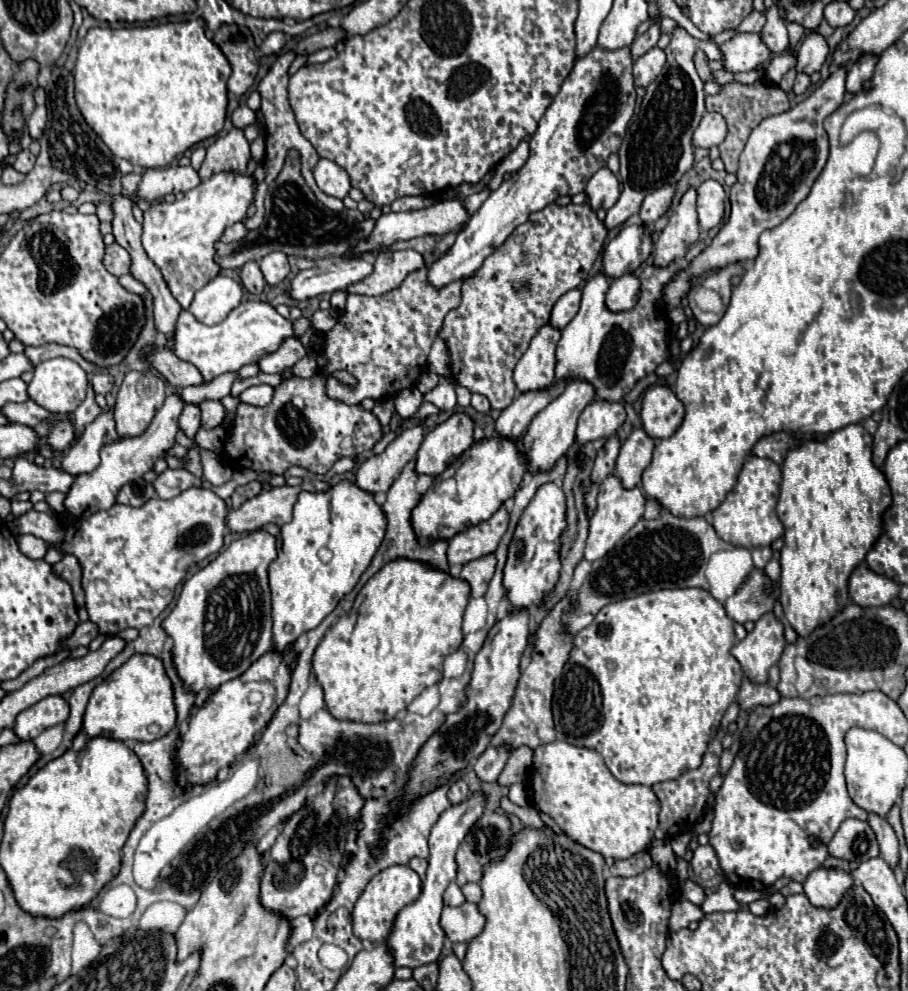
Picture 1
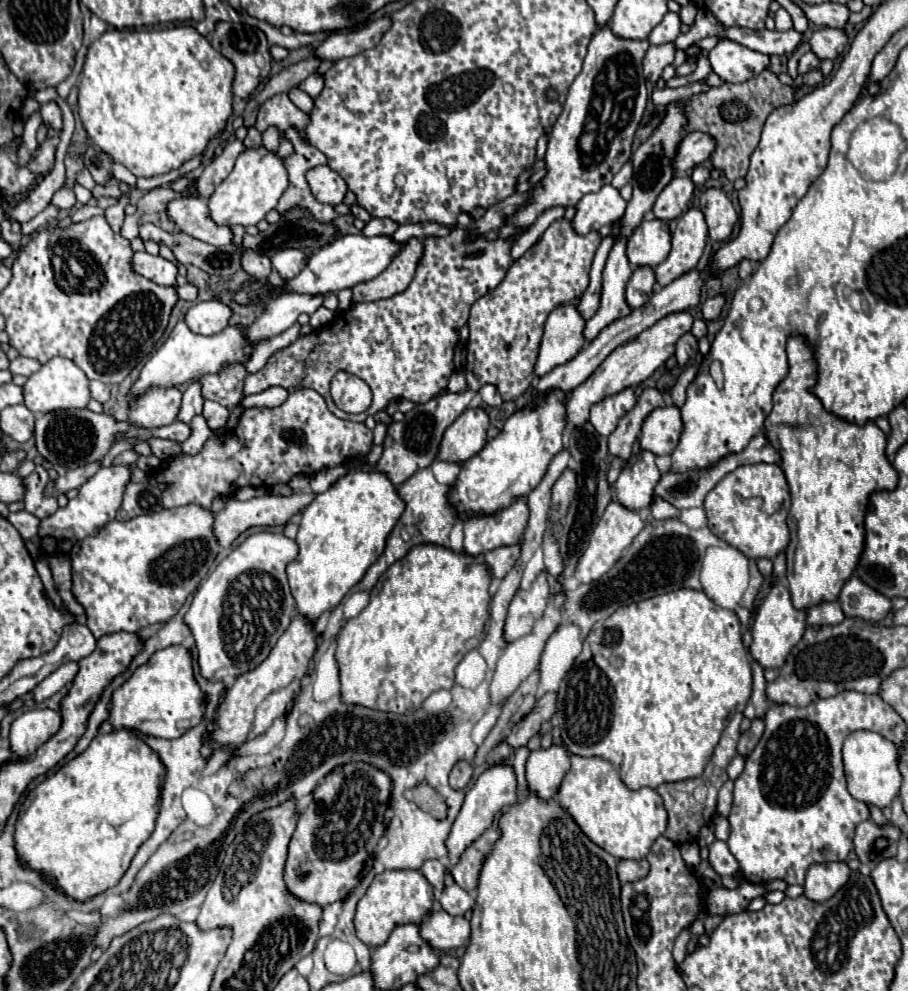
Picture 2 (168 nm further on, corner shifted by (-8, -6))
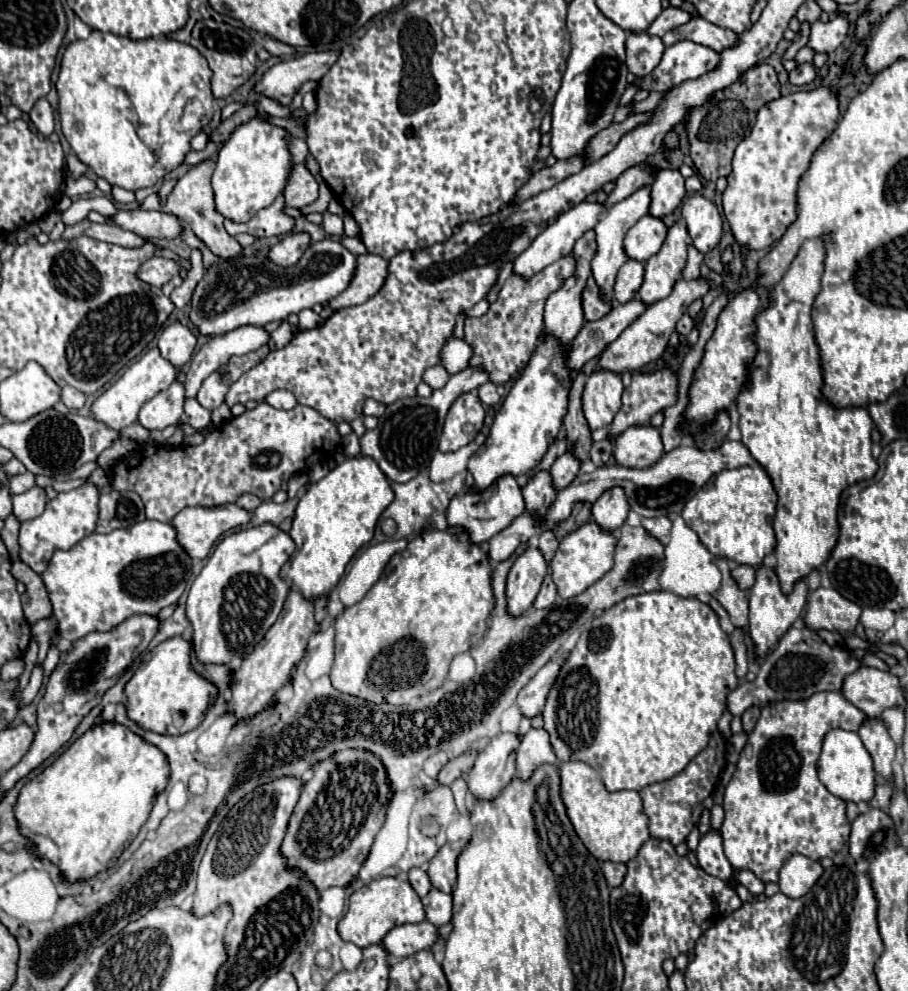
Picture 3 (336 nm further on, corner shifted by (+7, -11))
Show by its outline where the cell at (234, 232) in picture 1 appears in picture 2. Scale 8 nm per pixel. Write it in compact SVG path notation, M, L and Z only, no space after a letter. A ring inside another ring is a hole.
M180 198L172 200L166 208L168 218L174 226L206 244L226 246L232 240L232 232L228 226L216 226L212 218L208 218L208 204L204 198Z

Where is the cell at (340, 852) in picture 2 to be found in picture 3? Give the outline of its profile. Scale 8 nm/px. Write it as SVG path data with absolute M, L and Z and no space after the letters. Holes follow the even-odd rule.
M339 751L337 755L331 755L329 759L321 761L317 767L315 767L315 773L313 773L313 779L309 783L303 785L303 791L301 791L301 797L295 805L295 811L289 819L289 825L287 825L287 833L285 833L285 839L281 843L281 855L285 859L285 865L287 869L297 869L303 873L303 879L313 883L313 887L323 893L325 889L329 887L347 887L359 873L365 857L369 855L371 851L371 845L375 841L375 835L379 833L379 829L383 827L383 821L385 821L385 813L387 813L387 805L389 805L389 799L391 799L391 787L389 787L389 781L387 781L387 775L385 775L385 767L381 765L381 761L377 759L377 755L369 755L367 751Z

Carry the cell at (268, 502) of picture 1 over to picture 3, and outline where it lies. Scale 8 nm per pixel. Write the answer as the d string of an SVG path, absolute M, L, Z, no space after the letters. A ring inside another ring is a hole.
M233 503L221 507L187 507L171 521L177 529L177 541L195 559L205 559L217 537L225 531L251 521L251 513Z

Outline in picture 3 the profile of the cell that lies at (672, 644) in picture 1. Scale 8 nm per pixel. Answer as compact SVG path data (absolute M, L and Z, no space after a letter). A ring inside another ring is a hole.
M653 591L637 597L629 597L617 605L613 605L609 611L603 615L595 617L591 627L585 629L575 645L575 649L569 653L567 661L563 663L553 689L547 695L547 707L543 711L543 721L545 729L551 735L551 745L559 761L583 761L591 765L603 779L607 791L621 791L621 789L633 789L641 791L643 787L657 783L657 781L667 781L681 773L687 763L701 753L707 743L711 733L717 729L717 721L721 719L723 711L727 709L727 695L735 691L737 687L737 675L735 675L735 659L733 659L733 649L729 643L729 635L719 627L719 617L715 611L705 605L697 603L697 599L683 599L675 593L669 591Z

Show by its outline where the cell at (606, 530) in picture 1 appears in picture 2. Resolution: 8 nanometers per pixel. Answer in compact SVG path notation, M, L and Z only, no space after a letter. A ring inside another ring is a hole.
M616 500L608 504L602 520L598 522L596 530L592 532L592 538L590 538L590 544L586 548L586 552L580 556L580 562L574 570L574 576L582 582L582 584L590 584L590 582L596 582L598 578L602 578L622 556L622 552L632 544L632 540L638 536L638 532L644 528L644 522L640 518L638 512L632 512L624 506L620 506Z

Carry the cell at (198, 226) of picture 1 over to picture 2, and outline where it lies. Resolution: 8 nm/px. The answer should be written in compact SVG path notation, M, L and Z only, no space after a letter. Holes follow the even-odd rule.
M264 146L246 148L238 156L230 176L208 198L208 208L216 224L224 224L224 226L258 224L272 208L276 208L286 188L288 188L288 174L284 168L284 160L278 158L274 152L266 150Z

